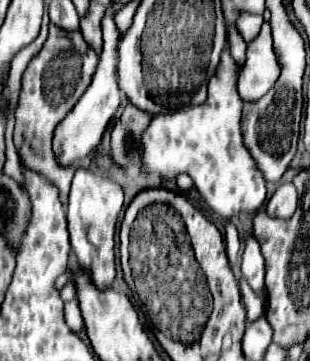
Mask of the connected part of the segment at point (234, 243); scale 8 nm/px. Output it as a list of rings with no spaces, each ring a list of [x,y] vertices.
[[[228,221],[225,225],[225,245],[229,263],[236,263],[238,259],[238,251],[240,251],[240,233],[236,229],[236,225],[232,221]]]

